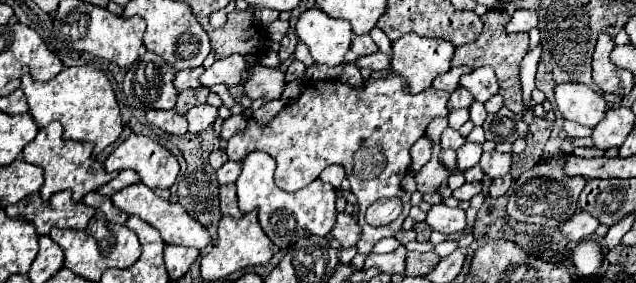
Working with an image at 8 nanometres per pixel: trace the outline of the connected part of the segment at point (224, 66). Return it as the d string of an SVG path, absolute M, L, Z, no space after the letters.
M231 54L229 58L213 62L211 68L207 68L201 76L203 86L213 86L213 84L225 84L225 86L237 86L241 84L241 76L247 70L247 62L241 54Z

